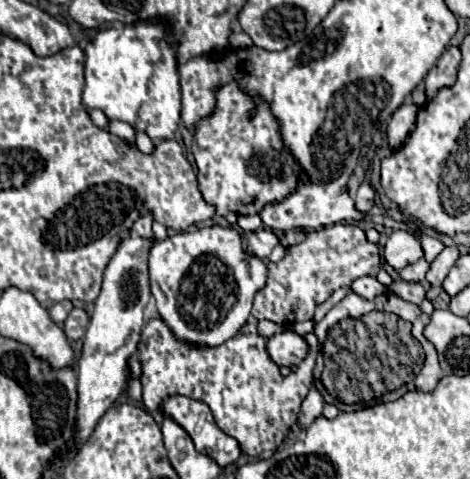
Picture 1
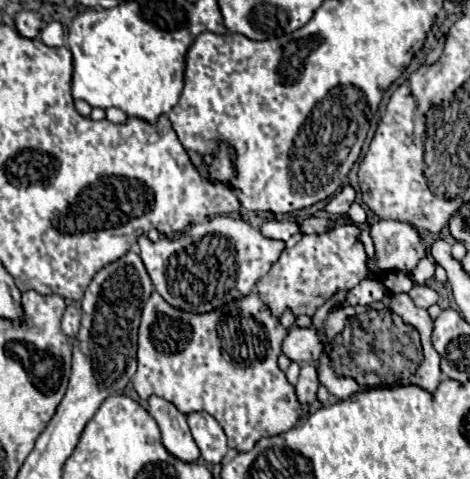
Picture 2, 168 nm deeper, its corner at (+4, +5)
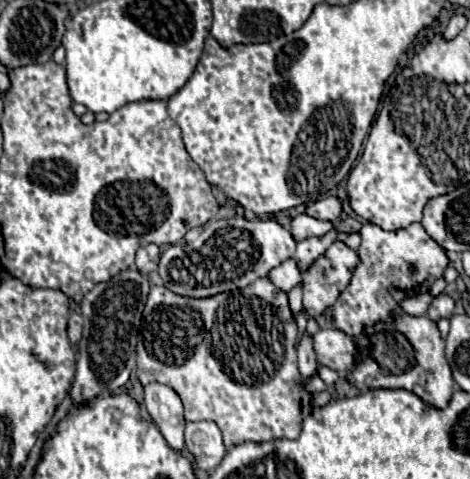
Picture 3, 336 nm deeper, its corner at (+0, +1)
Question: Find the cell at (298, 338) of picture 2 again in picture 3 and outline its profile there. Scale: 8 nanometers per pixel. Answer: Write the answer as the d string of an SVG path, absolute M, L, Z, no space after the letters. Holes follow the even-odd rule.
M320 329L312 335L312 343L320 365L338 371L342 377L352 369L356 347L346 333L338 329Z

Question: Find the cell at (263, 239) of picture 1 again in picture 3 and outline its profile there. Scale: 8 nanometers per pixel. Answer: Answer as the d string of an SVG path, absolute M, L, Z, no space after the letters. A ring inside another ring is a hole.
M296 215L290 221L290 233L296 241L302 241L306 237L322 237L330 229L332 229L332 223L316 221L314 217L308 217L308 215Z

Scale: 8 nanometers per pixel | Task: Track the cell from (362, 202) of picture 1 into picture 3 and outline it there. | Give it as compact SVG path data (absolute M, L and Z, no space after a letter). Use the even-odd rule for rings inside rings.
M326 197L306 209L306 213L320 221L336 221L342 213L342 201L338 197Z

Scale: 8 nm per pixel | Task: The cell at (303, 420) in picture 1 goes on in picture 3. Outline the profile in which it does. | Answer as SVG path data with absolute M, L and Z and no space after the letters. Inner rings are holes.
M304 335L300 345L298 345L298 369L300 369L300 375L302 375L304 381L314 377L316 371L318 371L316 355L314 355L314 349L312 349L312 339L308 335Z

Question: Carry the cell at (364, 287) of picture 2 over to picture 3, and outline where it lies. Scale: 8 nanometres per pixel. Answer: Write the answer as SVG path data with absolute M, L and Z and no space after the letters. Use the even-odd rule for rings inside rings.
M424 293L424 295L418 295L418 297L408 297L408 299L402 299L400 301L400 307L408 313L408 315L426 315L426 309L432 301L432 295L430 293Z

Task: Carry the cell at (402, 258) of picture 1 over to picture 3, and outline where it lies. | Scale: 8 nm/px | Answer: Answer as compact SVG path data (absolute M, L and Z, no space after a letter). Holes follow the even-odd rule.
M368 223L368 225L364 225L360 229L360 237L362 237L362 245L358 249L360 267L356 269L348 289L338 297L336 305L330 307L332 317L334 317L334 325L332 327L344 331L346 335L354 335L354 337L360 335L366 325L374 325L376 321L390 321L390 313L402 311L398 307L400 299L426 293L430 289L432 281L442 277L442 273L444 273L444 269L448 265L446 251L424 231L422 223L412 223L406 229L398 229L398 231L386 231L386 229L378 227L378 225Z

